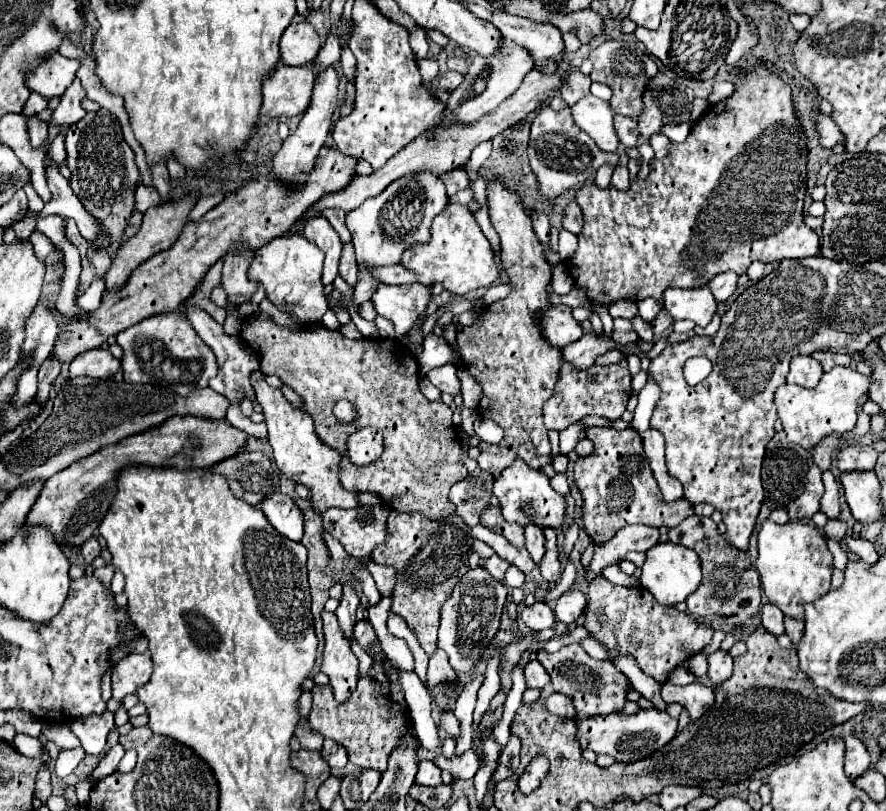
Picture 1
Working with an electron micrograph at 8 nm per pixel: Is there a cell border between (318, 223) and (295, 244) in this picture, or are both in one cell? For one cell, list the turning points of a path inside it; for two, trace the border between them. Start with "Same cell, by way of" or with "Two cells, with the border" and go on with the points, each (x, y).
Two cells, with the border (301, 234), (306, 237), (306, 240), (309, 240), (312, 244), (323, 250), (325, 260), (323, 261), (321, 281), (325, 286)

